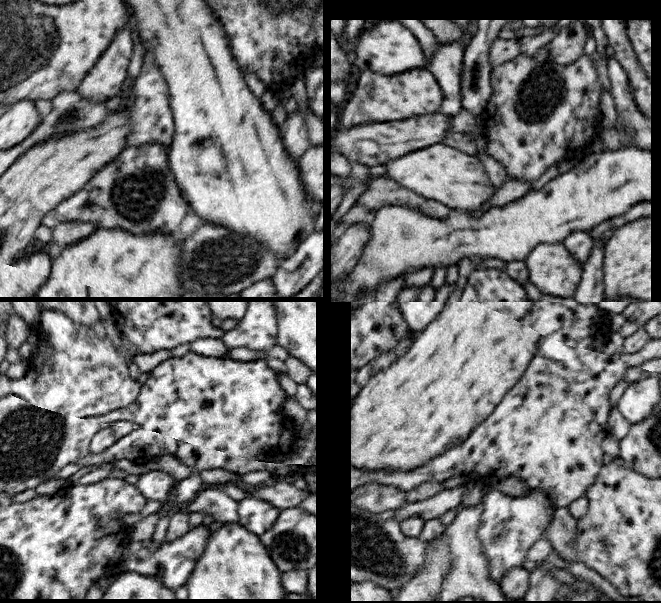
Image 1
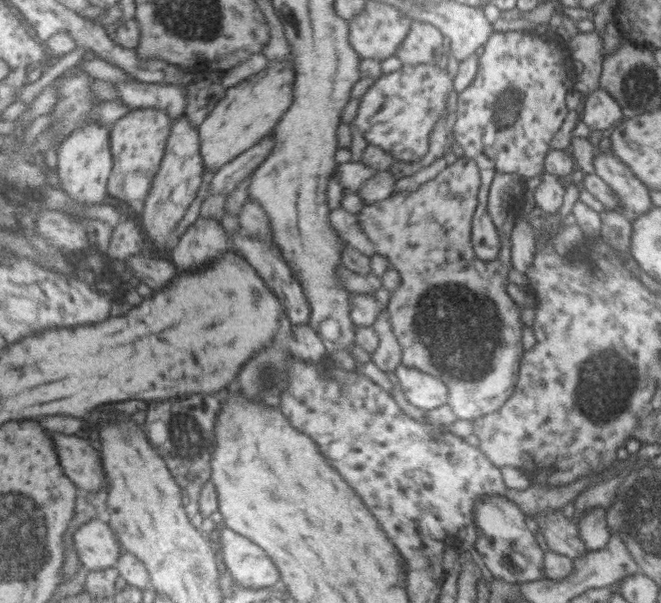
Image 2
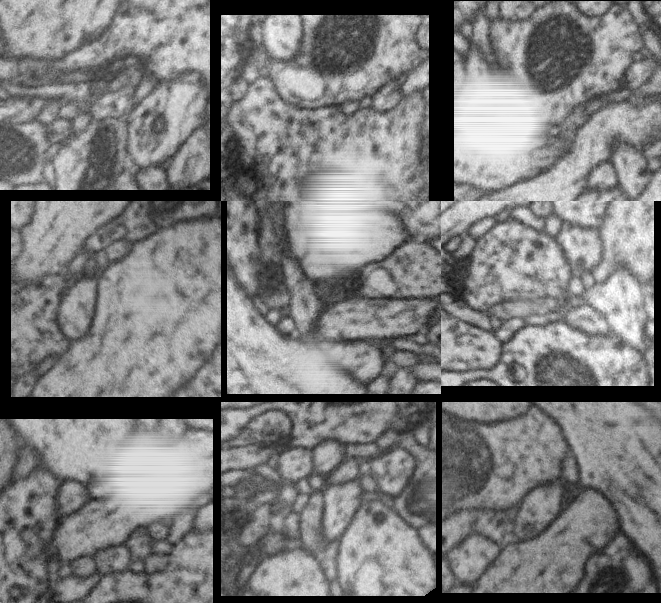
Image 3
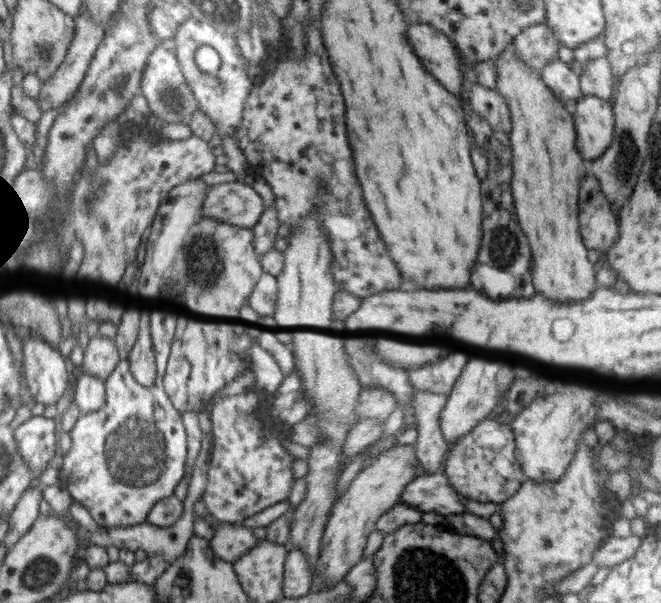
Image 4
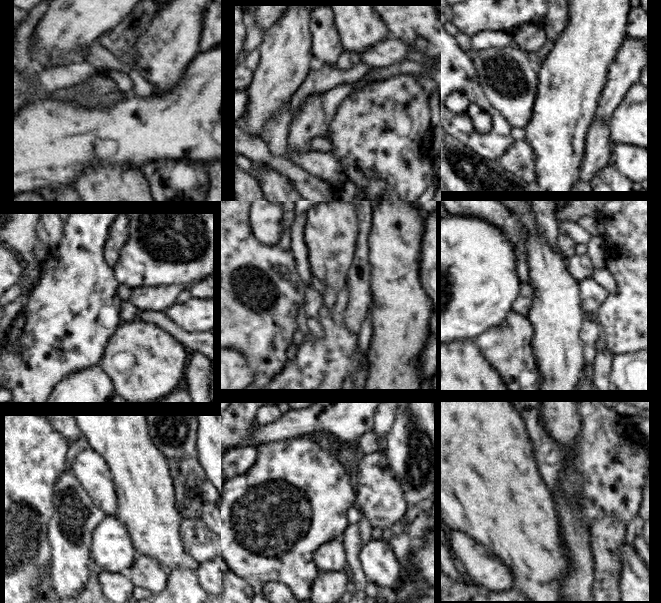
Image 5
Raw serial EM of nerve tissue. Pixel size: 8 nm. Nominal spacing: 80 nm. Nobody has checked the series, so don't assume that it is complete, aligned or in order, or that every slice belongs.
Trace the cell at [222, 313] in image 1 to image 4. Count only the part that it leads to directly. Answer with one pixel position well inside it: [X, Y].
[227, 541]

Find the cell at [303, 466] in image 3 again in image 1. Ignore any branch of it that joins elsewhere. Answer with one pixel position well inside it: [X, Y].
[154, 485]

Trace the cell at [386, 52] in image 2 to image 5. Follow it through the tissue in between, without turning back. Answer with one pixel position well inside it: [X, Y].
[362, 27]

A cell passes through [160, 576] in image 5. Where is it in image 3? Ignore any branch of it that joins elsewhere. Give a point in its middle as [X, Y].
[18, 208]

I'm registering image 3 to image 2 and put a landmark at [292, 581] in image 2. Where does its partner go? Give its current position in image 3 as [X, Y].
[75, 346]

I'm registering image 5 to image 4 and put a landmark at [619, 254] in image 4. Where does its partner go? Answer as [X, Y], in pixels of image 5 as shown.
[56, 447]

